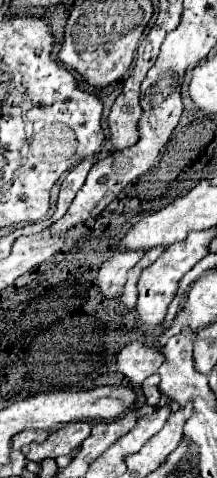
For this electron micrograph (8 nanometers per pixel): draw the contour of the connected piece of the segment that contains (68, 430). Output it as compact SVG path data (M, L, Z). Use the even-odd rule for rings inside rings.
M69 422L69 426L63 426L49 434L49 438L41 444L31 444L29 448L29 460L41 462L43 458L57 458L63 454L73 452L79 448L79 444L89 436L91 424L89 422Z

